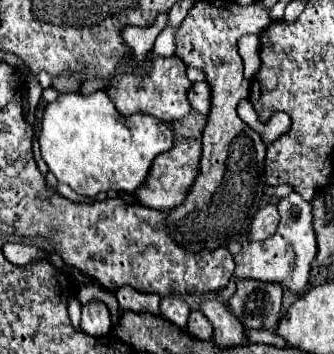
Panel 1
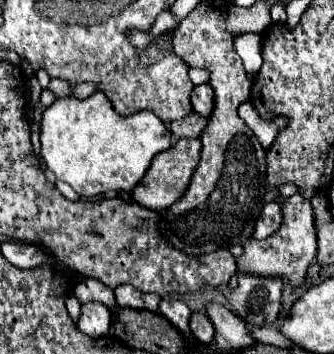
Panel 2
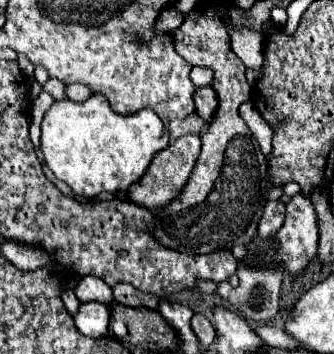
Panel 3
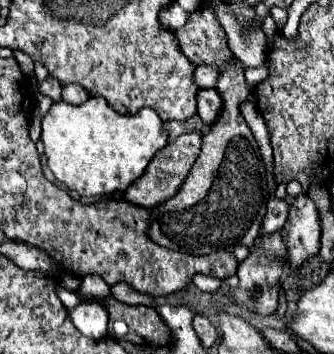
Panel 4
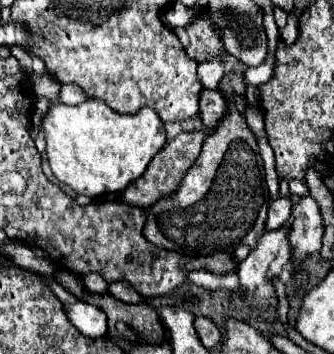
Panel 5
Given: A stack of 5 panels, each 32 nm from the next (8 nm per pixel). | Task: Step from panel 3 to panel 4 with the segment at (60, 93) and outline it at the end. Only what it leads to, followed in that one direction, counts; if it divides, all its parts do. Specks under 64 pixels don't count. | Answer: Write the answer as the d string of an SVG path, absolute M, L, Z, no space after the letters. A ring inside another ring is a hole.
M48 76L44 82L38 82L38 88L40 88L42 94L50 96L54 102L62 100L62 84L60 84L56 78L50 78L50 76Z

